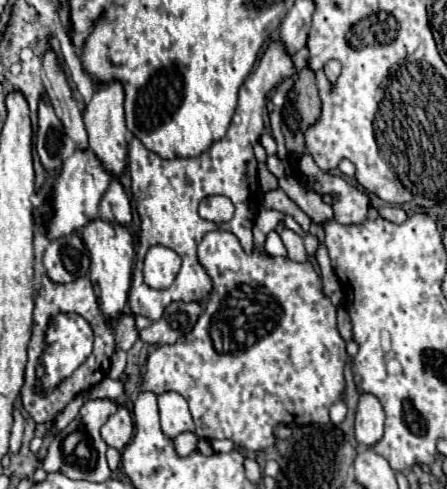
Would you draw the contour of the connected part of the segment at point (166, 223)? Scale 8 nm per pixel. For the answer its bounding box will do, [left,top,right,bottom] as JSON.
[129,42,293,320]

